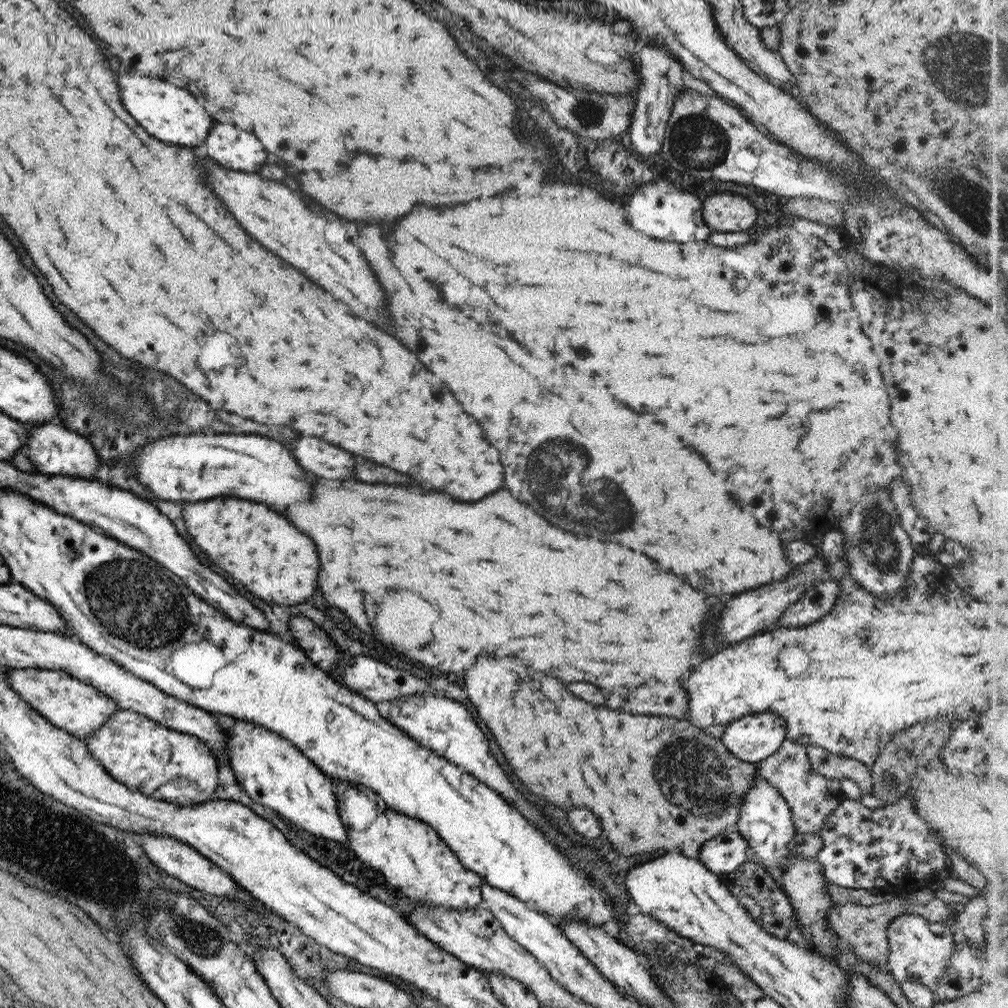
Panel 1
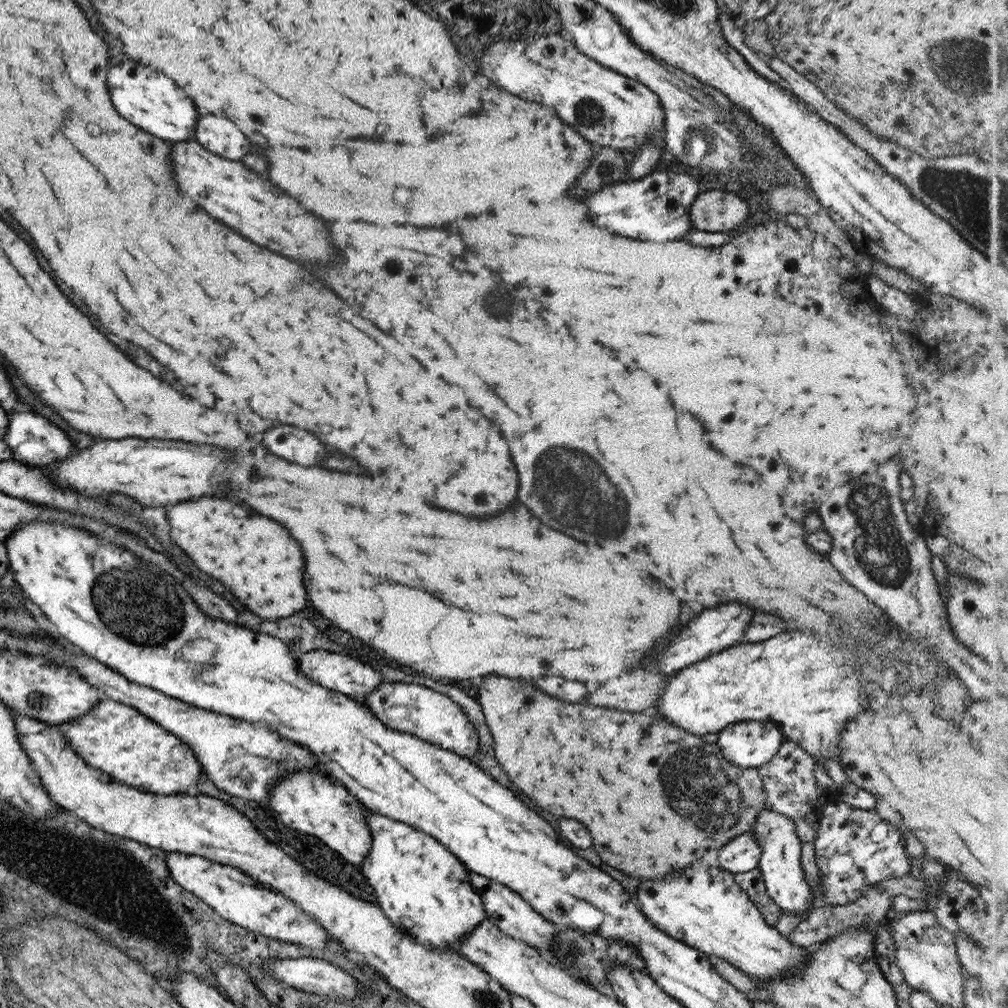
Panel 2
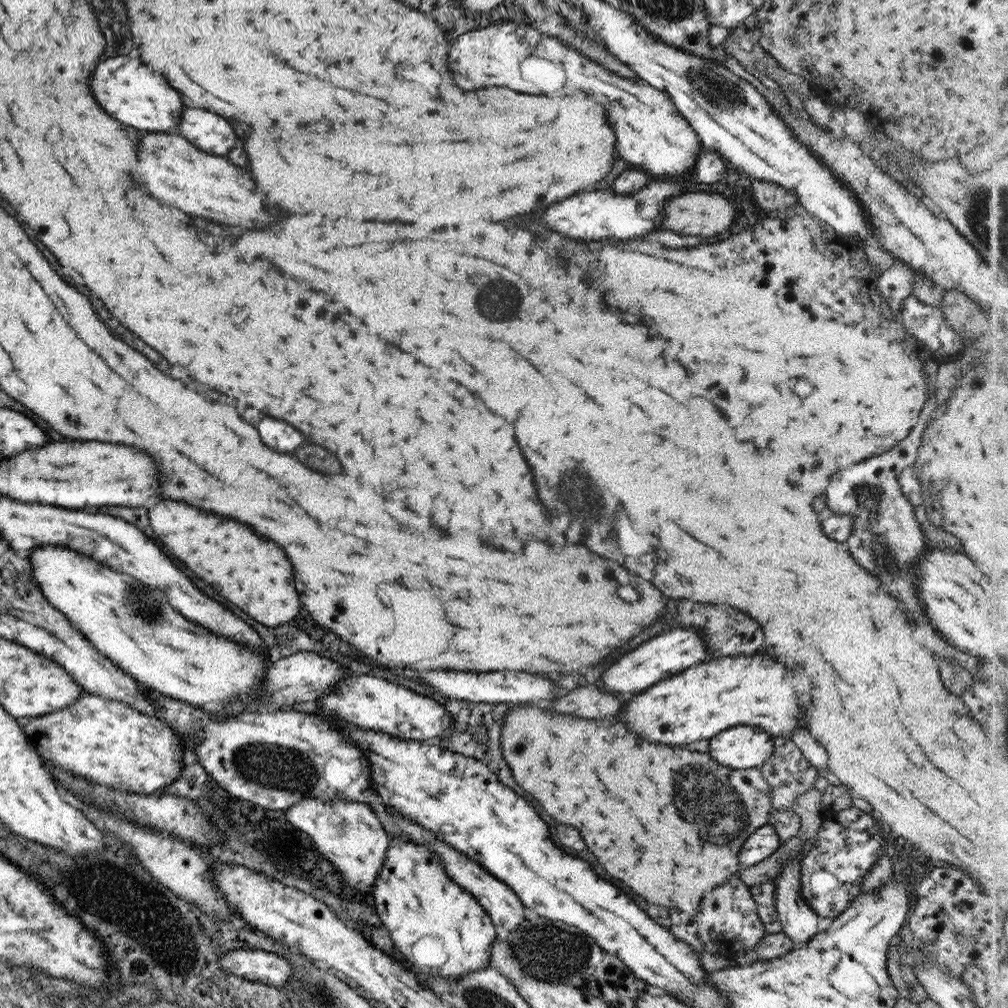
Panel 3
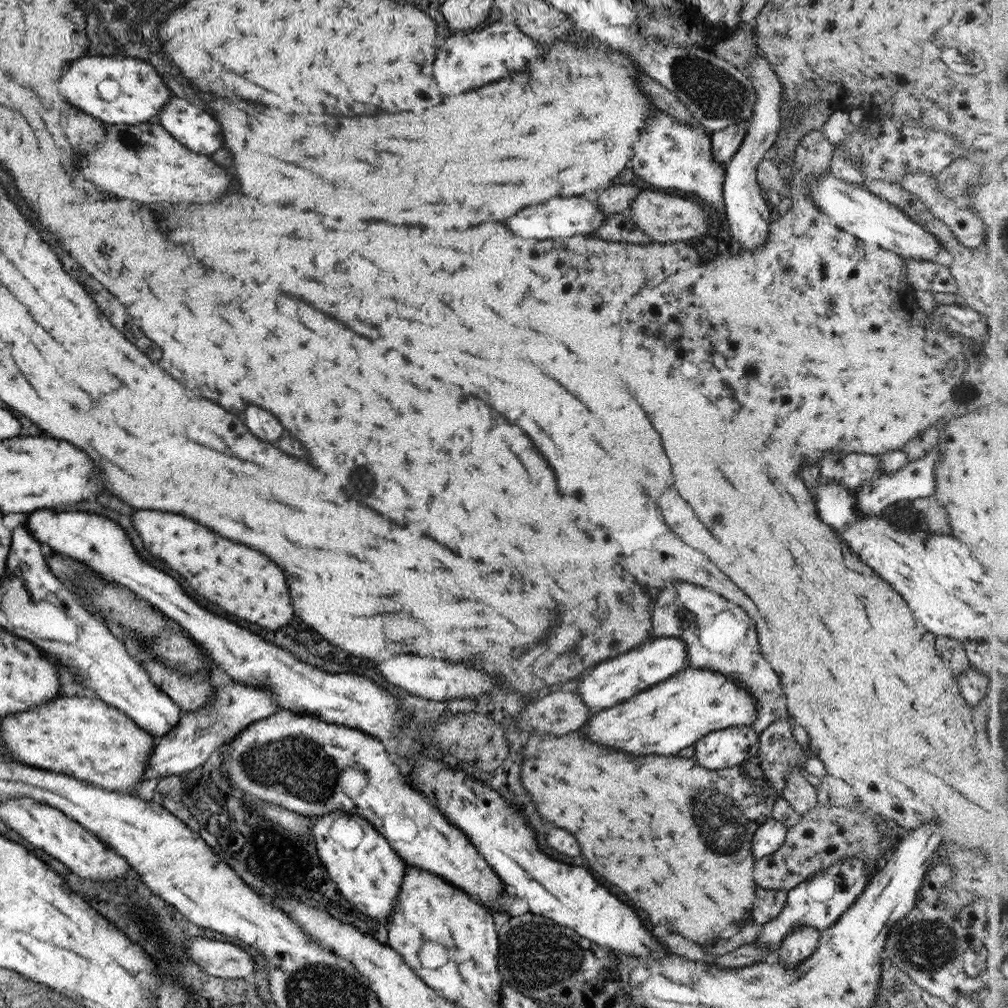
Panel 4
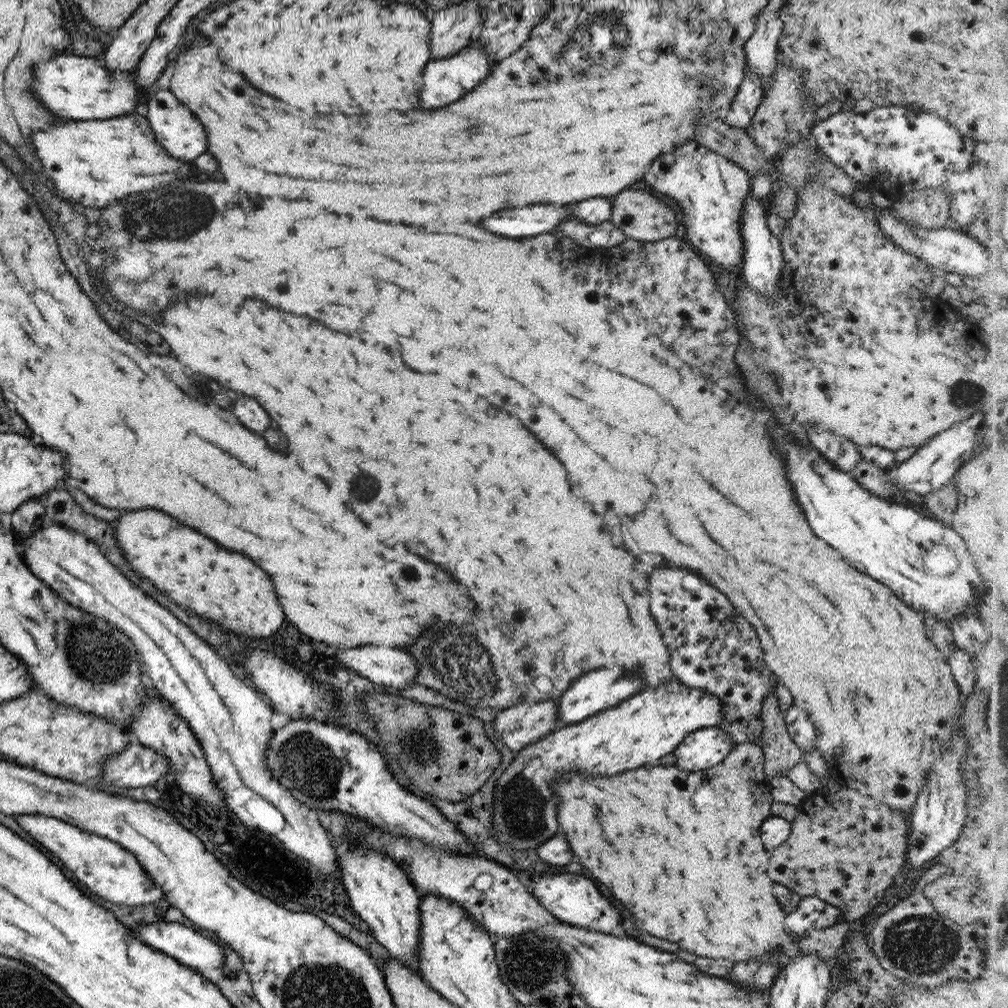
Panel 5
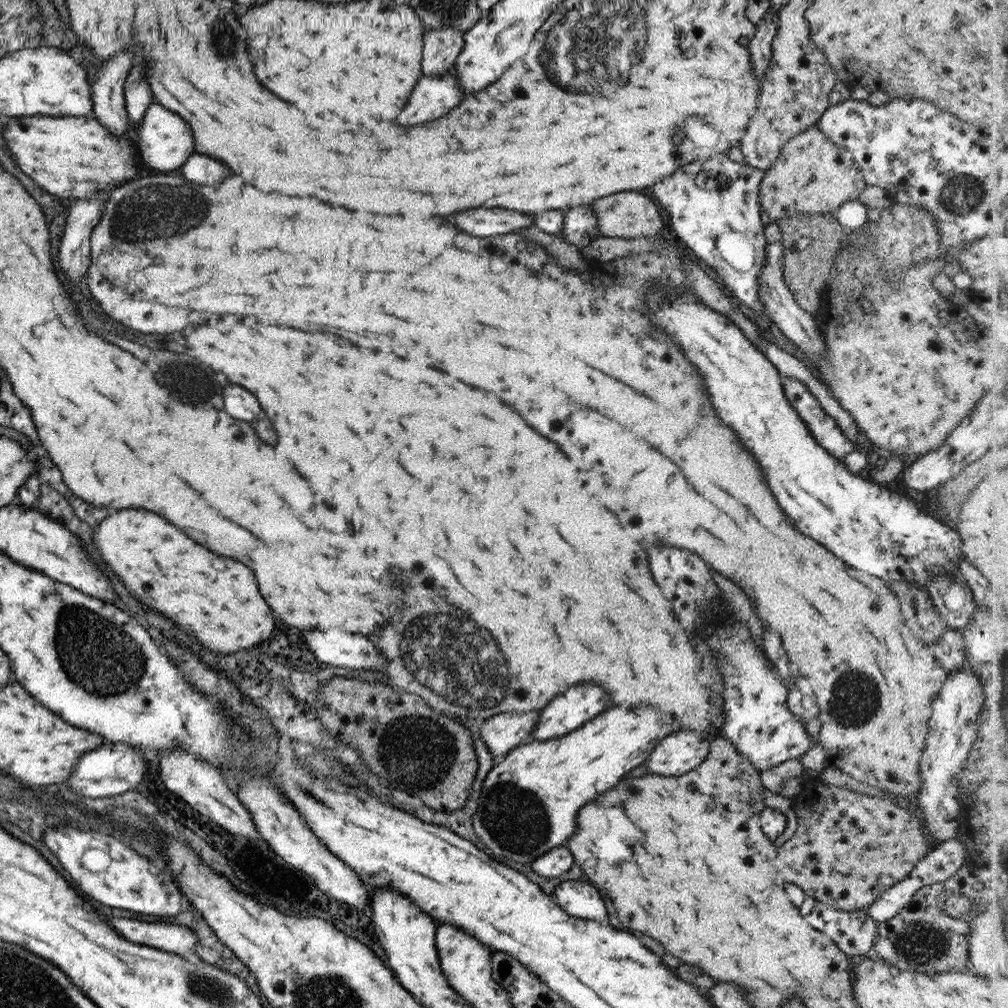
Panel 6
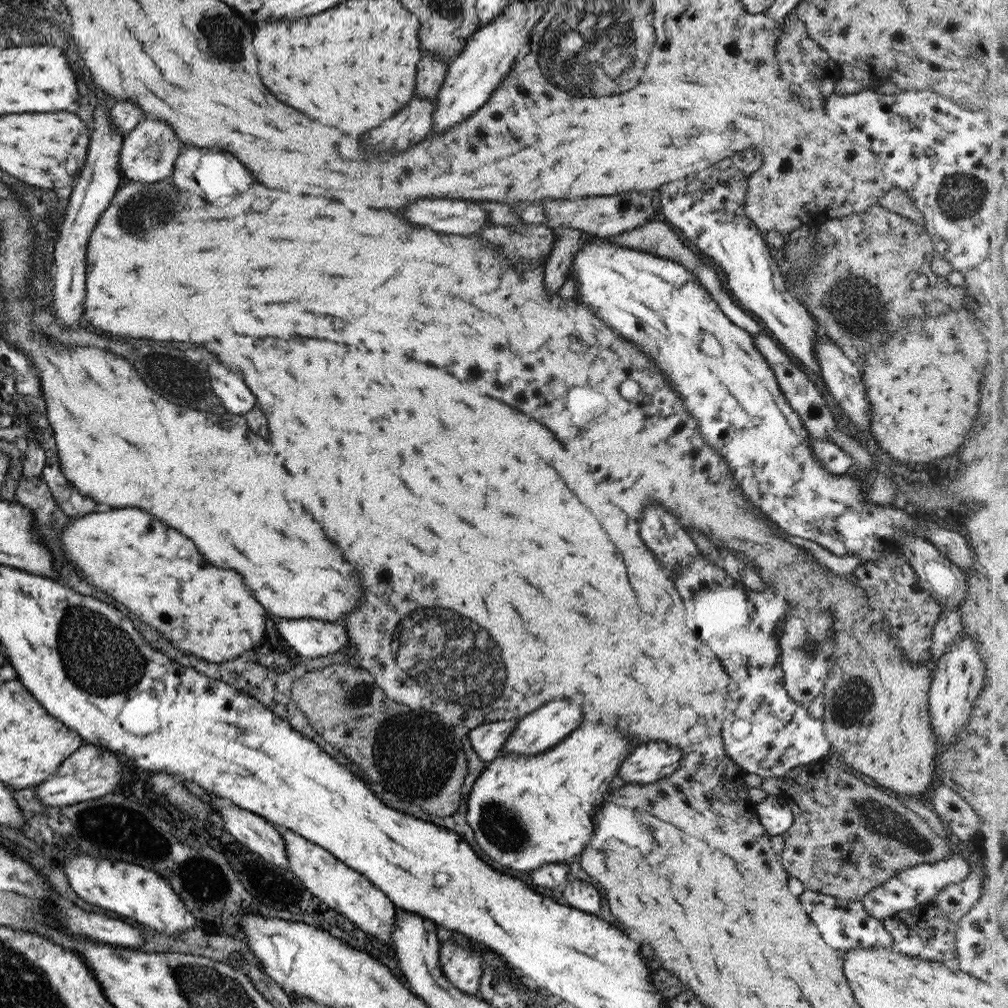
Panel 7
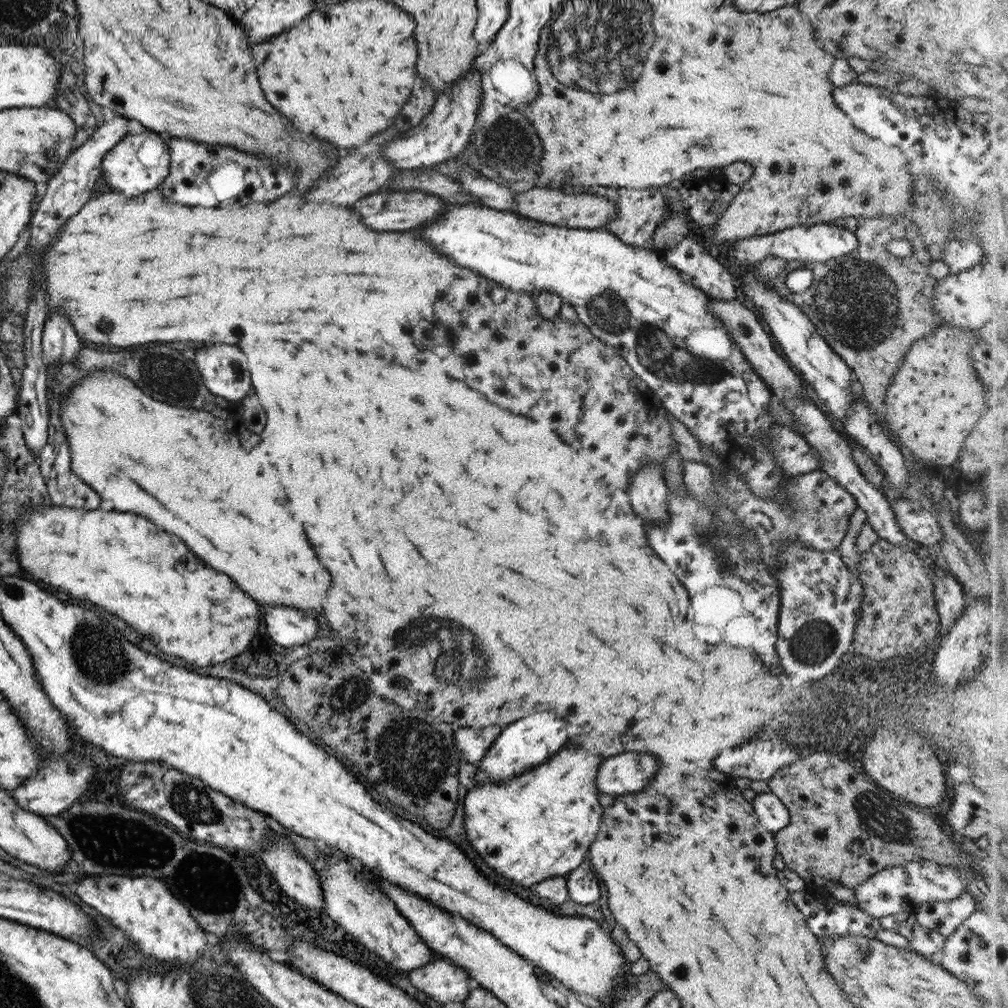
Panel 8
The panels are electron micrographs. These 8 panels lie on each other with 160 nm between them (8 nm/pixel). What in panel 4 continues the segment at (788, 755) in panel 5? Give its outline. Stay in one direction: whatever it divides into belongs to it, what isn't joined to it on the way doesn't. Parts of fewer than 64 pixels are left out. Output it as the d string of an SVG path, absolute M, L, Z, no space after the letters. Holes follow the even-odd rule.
M798 768L790 770L784 776L786 783L781 796L799 816L805 815L808 810L818 804L816 788L809 785L804 777L805 775L801 774Z

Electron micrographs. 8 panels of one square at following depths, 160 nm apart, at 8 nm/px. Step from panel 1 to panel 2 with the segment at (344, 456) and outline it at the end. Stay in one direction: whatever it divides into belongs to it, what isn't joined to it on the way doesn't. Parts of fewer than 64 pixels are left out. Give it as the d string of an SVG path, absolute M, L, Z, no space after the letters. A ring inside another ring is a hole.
M277 426L267 430L261 444L275 456L301 466L319 466L327 456L325 446L313 434L293 426Z

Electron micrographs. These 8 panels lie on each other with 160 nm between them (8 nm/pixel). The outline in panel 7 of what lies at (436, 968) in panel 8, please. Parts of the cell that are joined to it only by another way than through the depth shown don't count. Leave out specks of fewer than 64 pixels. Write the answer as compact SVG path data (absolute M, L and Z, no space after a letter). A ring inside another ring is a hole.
M442 939L438 950L441 976L457 990L478 996L482 974L482 956L472 948Z

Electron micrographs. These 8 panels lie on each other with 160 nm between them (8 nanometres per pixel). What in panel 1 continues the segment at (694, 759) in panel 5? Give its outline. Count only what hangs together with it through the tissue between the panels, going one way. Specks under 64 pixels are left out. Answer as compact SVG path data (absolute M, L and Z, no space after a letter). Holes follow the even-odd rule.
M749 714L725 725L721 743L731 756L746 763L759 763L786 740L785 722L771 714Z

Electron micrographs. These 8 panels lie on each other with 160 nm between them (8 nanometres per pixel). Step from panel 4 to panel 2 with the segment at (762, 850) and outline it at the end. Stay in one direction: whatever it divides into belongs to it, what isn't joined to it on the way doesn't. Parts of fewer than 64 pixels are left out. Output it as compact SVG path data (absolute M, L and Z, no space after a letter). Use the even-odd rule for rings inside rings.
M750 832L734 836L718 850L718 867L735 873L744 873L757 866L760 846Z

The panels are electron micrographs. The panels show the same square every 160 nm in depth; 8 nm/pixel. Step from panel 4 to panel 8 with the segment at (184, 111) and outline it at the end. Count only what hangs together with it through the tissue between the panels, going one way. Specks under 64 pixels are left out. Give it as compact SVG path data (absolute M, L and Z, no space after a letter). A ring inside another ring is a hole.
M144 128L139 134L125 133L101 159L101 179L106 190L133 195L159 188L169 172L169 149L153 129Z

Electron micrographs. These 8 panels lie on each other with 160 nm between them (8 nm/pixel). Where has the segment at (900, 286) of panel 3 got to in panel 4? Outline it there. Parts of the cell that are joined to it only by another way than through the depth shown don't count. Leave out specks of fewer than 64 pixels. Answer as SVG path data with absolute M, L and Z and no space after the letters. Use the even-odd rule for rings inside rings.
M905 258L903 267L906 271L906 277L903 277L904 284L913 291L930 290L933 293L953 293L957 289L955 280L948 267L927 262L927 260L915 260Z

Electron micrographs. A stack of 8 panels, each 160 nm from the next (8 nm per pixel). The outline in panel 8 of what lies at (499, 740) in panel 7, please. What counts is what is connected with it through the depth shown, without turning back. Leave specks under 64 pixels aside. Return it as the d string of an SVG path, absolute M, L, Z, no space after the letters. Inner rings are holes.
M499 725L485 728L458 728L453 735L453 748L460 754L461 760L477 764L489 751L502 728Z

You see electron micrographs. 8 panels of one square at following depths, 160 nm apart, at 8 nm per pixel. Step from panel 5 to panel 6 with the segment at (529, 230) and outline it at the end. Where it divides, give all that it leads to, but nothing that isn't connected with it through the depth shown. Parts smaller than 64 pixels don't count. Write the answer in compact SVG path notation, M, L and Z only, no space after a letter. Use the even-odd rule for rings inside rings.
M473 208L453 216L451 220L459 230L471 236L495 236L495 234L517 233L533 224L529 214L519 214L501 208Z

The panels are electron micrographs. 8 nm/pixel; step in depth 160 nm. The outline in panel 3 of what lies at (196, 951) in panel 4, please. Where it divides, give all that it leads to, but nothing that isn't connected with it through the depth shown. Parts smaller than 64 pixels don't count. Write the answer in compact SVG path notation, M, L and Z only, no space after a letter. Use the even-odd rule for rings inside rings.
M233 950L220 956L221 970L256 984L282 987L293 976L289 962L278 954L262 950Z

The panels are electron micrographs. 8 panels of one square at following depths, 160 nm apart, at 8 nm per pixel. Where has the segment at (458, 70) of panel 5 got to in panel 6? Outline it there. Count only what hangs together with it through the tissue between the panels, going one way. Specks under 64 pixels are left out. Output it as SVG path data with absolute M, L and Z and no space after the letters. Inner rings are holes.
M449 70L442 75L421 76L413 86L409 100L401 114L397 116L397 124L413 126L435 120L447 114L451 108L461 105L462 92L458 85L458 76Z

